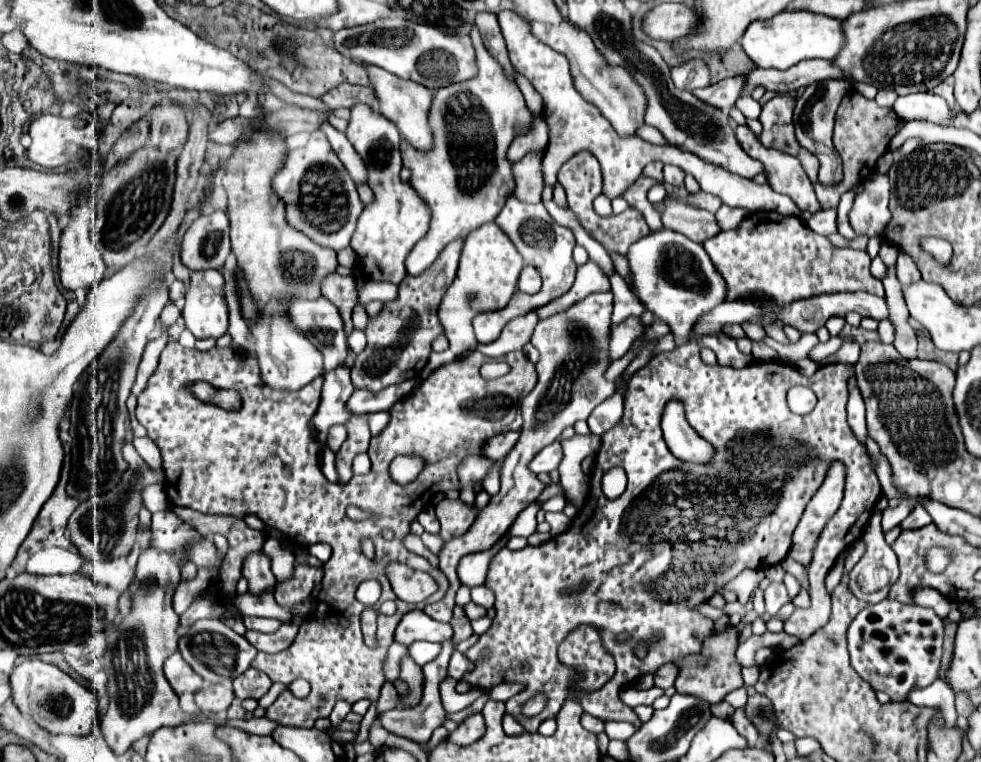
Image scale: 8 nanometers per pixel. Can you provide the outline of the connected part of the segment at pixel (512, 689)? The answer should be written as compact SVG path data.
M499 684L499 686L493 686L489 688L489 700L499 700L499 702L505 702L509 700L511 696L515 696L515 692L519 692L521 686L515 686L515 684Z

